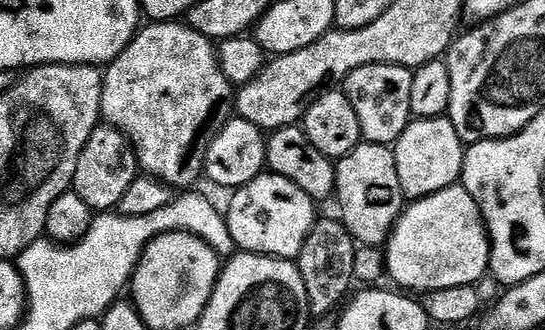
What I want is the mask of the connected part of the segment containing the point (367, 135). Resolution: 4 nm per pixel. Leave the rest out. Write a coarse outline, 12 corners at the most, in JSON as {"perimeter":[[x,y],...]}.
{"perimeter":[[364,65],[344,92],[361,138],[393,145],[412,116],[414,71]]}

